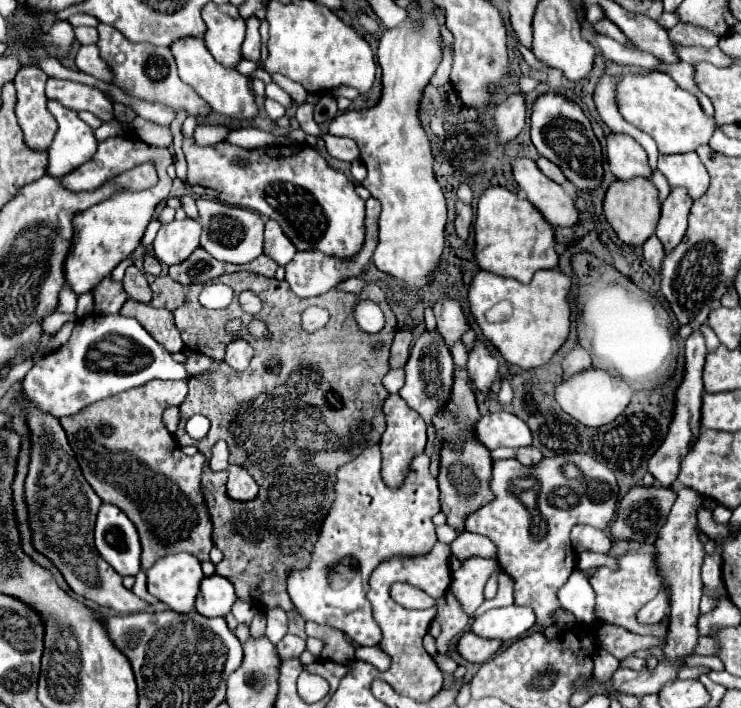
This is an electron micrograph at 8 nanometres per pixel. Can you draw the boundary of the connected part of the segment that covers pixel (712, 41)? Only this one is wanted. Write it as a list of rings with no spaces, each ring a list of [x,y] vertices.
[[[674,25],[670,29],[670,41],[678,45],[702,45],[702,47],[718,45],[718,37],[706,27],[698,25]]]

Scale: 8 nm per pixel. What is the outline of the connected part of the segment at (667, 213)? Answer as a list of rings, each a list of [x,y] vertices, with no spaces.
[[[672,189],[668,199],[664,201],[656,235],[662,241],[666,253],[672,253],[682,243],[688,227],[690,207],[692,207],[692,201],[688,201],[688,195],[684,193],[684,189]]]

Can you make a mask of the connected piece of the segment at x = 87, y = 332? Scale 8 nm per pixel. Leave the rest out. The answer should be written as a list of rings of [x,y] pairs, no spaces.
[[[86,315],[76,321],[76,327],[70,335],[70,339],[56,351],[48,353],[46,357],[38,359],[34,367],[28,371],[28,375],[22,381],[24,393],[28,401],[32,401],[42,413],[50,413],[54,417],[66,417],[76,415],[90,403],[96,403],[100,399],[108,399],[112,395],[118,395],[122,391],[142,387],[154,379],[184,379],[188,377],[184,367],[176,363],[170,353],[136,321],[122,315]]]

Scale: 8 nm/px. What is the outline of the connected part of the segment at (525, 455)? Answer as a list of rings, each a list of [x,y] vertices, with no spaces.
[[[520,447],[520,449],[516,449],[516,459],[522,465],[536,465],[536,461],[540,461],[540,457],[542,457],[542,453],[536,447]]]

